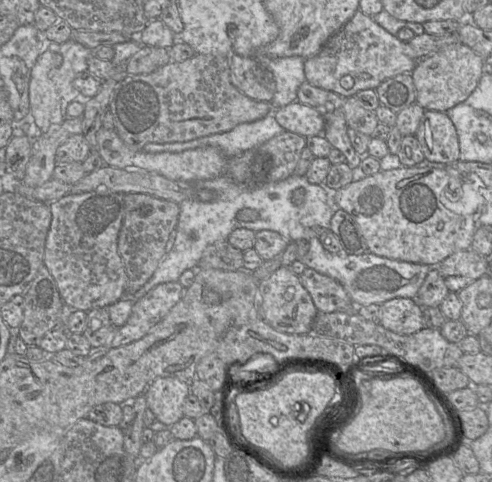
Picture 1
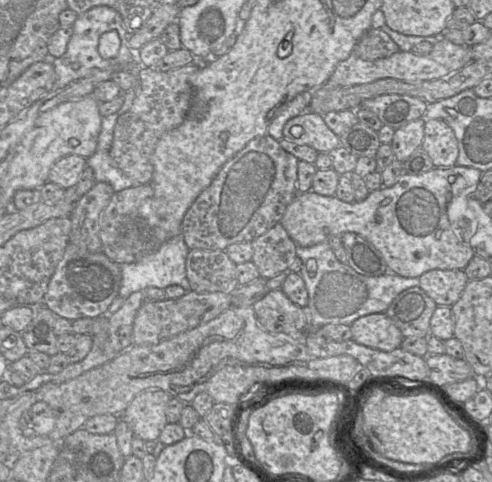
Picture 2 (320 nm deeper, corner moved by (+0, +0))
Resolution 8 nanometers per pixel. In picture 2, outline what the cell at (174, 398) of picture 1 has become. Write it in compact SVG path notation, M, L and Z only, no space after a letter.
M148 389L138 394L120 416L144 441L157 441L168 423L166 406L170 395L160 389Z

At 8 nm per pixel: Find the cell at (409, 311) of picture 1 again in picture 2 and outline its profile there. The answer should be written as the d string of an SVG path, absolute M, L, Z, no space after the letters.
M386 313L362 316L350 327L353 341L380 351L393 351L401 346L404 339L399 328Z

